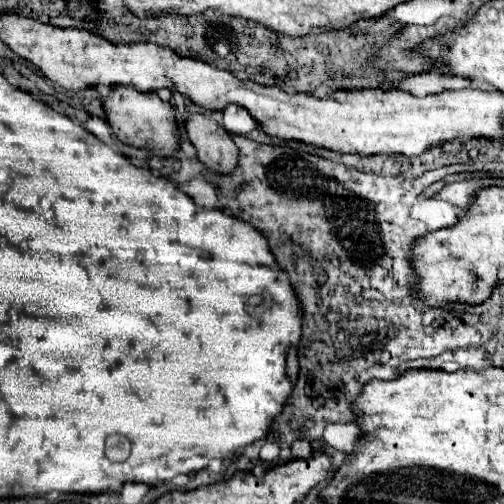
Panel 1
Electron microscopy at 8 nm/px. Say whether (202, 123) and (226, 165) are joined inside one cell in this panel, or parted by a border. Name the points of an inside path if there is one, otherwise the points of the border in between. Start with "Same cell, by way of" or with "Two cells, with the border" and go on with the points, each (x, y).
Same cell, by way of (211, 142), (224, 146)

